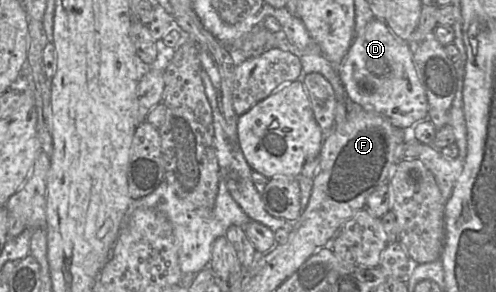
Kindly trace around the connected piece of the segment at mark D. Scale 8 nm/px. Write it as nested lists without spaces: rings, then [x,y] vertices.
[[[374,18],[363,32],[355,36],[343,63],[339,66],[339,76],[349,99],[386,117],[398,128],[412,129],[418,122],[428,119],[428,100],[418,77],[413,54],[407,42],[396,37],[383,20]]]

